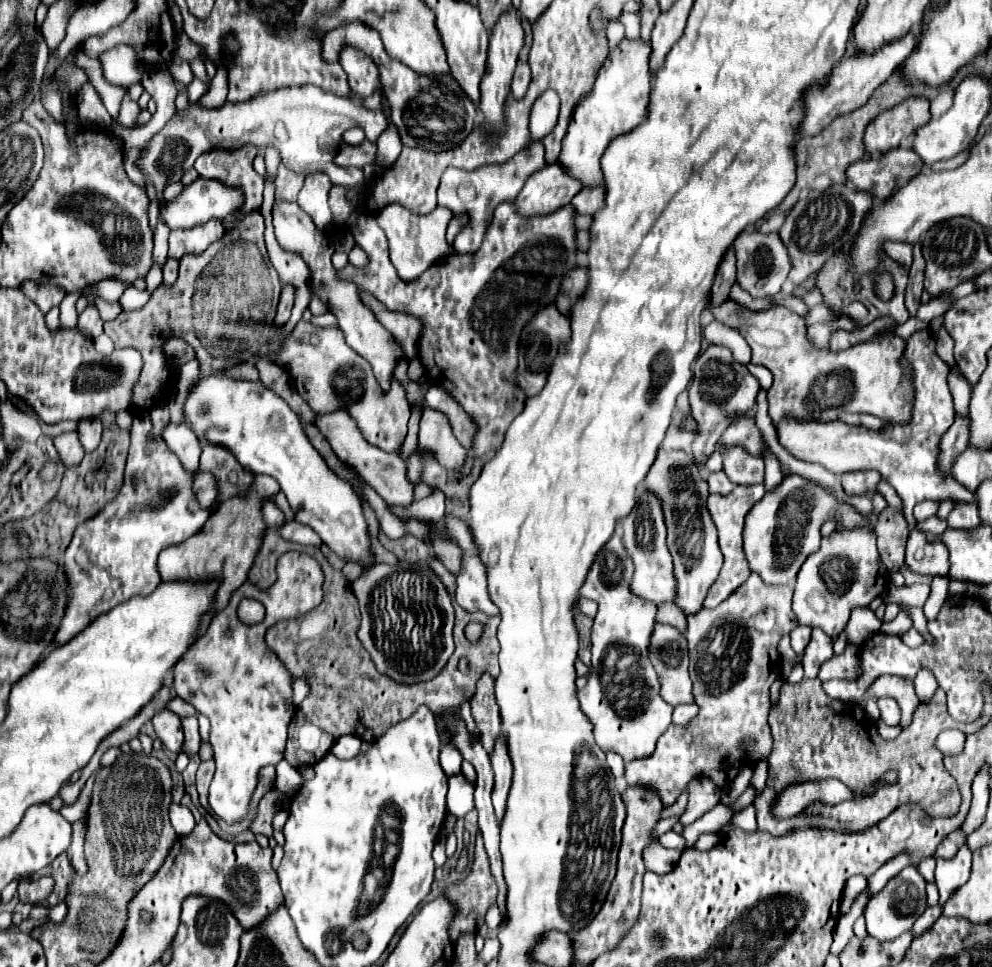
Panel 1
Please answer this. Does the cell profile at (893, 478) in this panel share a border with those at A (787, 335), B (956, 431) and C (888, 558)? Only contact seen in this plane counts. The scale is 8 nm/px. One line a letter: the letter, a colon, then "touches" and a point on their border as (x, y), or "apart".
A: touches (913, 387)
B: touches (940, 447)
C: touches (906, 519)

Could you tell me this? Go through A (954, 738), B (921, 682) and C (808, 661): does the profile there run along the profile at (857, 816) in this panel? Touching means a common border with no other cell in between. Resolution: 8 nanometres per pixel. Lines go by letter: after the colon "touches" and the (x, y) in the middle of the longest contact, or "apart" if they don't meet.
A: touches (941, 732)
B: touches (930, 699)
C: touches (812, 678)

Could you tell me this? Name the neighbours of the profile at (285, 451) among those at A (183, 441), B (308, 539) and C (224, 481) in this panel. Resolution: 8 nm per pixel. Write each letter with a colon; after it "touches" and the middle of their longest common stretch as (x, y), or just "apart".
A: touches (193, 433)
B: touches (311, 529)
C: touches (233, 457)

